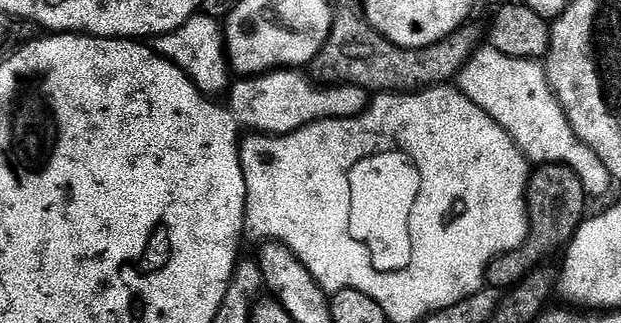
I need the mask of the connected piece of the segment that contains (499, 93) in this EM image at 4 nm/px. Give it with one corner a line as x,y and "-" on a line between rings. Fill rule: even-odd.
483,47
468,61
463,72
459,74
457,85
460,90
466,92
470,101
477,103
502,129
506,129
518,140
528,158
536,162
539,160
539,163
566,163
578,170
588,186
594,187
599,181
599,176
604,176
604,166
597,160
596,150
588,147
577,136
577,129
571,126
571,121
567,118
568,110
557,93
551,90
551,81
547,78
546,71
539,65
542,64
535,59
510,57
498,53
494,47

